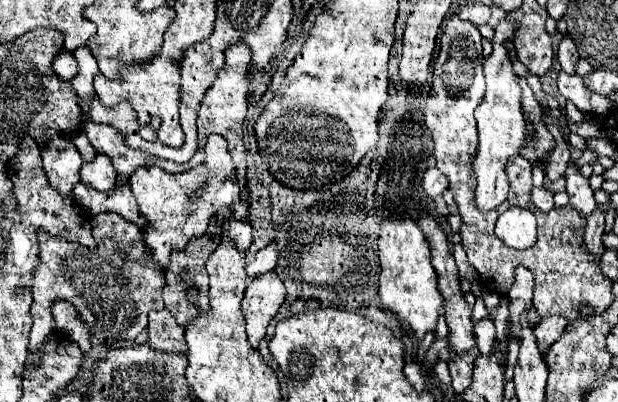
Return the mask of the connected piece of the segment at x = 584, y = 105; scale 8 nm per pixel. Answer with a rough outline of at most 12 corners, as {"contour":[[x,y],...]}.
{"contour":[[561,70],[557,86],[583,114],[593,116],[581,76]]}

